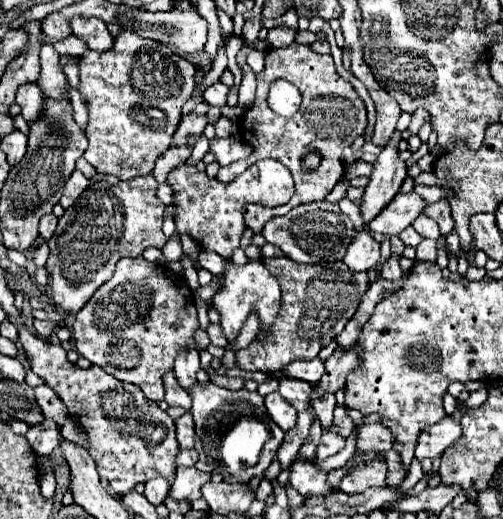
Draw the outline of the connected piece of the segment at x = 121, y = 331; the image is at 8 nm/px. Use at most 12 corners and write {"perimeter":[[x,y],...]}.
{"perimeter":[[142,256],[76,314],[80,356],[164,400],[196,348],[184,276]]}

